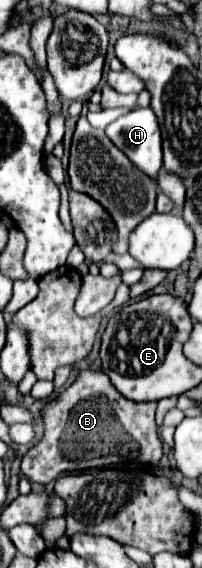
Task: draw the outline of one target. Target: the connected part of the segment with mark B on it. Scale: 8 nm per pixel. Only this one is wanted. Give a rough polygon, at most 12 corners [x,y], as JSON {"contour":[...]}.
{"contour":[[83,371],[45,405],[45,435],[21,471],[47,485],[105,467],[157,463],[157,403]]}

